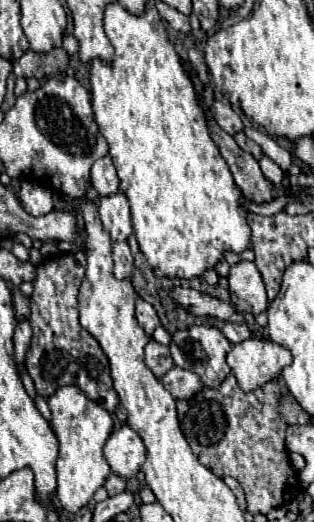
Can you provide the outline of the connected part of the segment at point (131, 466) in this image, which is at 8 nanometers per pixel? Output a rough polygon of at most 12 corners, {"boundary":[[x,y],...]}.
{"boundary":[[125,424],[109,436],[103,456],[127,480],[145,462],[141,436]]}

